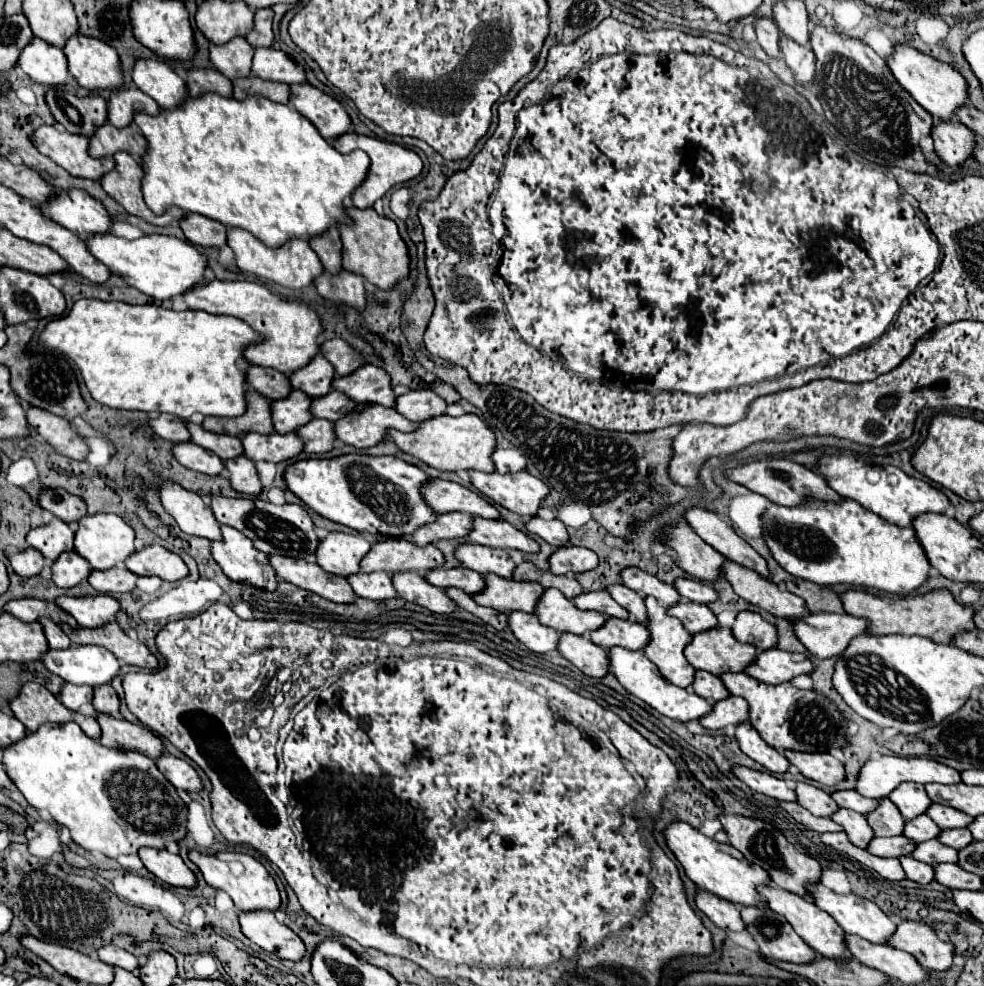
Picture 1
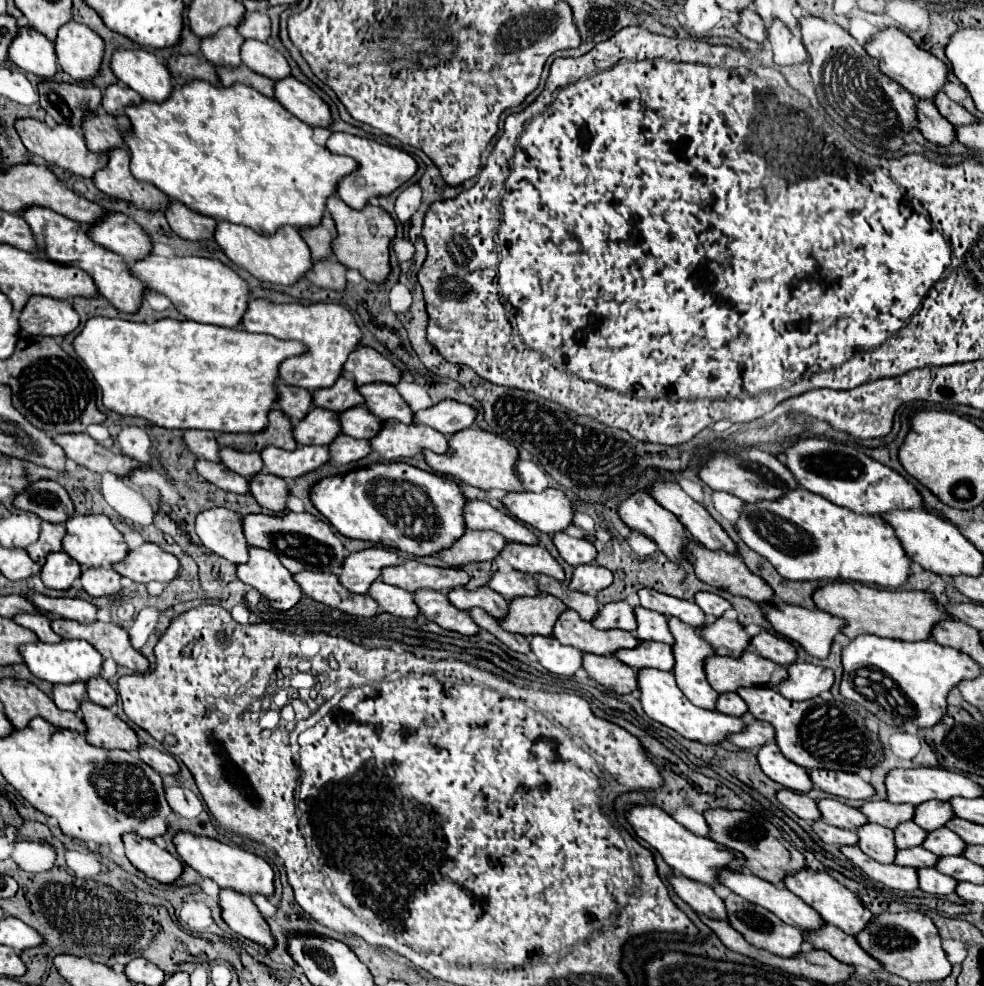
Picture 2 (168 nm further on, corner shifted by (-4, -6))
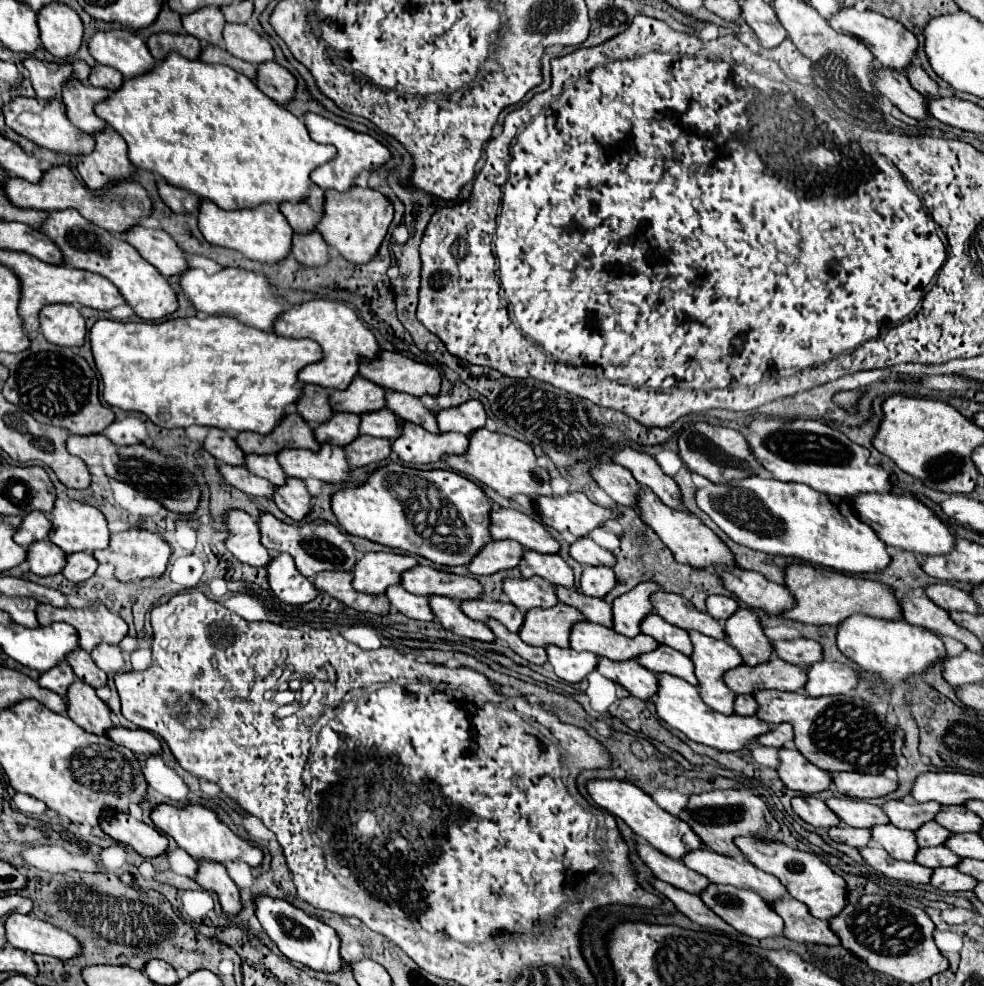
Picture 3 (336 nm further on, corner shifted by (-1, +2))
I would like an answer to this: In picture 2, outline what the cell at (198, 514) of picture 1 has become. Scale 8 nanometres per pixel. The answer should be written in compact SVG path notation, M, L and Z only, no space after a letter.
M228 508L202 510L196 516L196 534L214 554L232 564L248 562L248 542L240 530L240 516Z

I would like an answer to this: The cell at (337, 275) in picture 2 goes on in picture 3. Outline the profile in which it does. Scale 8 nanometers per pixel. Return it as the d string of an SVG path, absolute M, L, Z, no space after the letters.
M317 230L307 234L293 234L291 254L295 256L295 260L299 260L305 266L325 264L325 260L329 260L327 244Z

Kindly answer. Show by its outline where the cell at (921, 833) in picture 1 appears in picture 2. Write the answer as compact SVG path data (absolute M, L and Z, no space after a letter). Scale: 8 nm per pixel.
M938 828L928 832L926 840L922 842L922 848L934 852L936 856L960 856L964 846L966 846L964 840L960 840L960 836L956 836L948 828Z

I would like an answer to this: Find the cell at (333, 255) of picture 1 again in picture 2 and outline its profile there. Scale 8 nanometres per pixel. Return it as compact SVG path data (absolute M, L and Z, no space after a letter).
M330 214L324 216L324 220L320 222L320 228L312 228L312 232L300 232L300 234L310 246L314 260L324 260L328 256L334 256L332 240L336 238L336 228L334 228L334 220Z

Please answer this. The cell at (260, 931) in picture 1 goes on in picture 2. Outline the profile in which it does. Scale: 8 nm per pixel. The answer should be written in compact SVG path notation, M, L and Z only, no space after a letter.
M220 890L220 906L224 922L240 936L260 944L266 950L276 948L276 938L270 932L268 922L256 908L256 904L248 896L240 896L238 892Z

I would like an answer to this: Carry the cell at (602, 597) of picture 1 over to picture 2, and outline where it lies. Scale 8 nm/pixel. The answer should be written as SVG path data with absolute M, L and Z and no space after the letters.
M610 602L604 604L598 614L592 618L592 624L600 630L608 628L622 628L622 630L636 630L636 618L634 608L628 602Z

